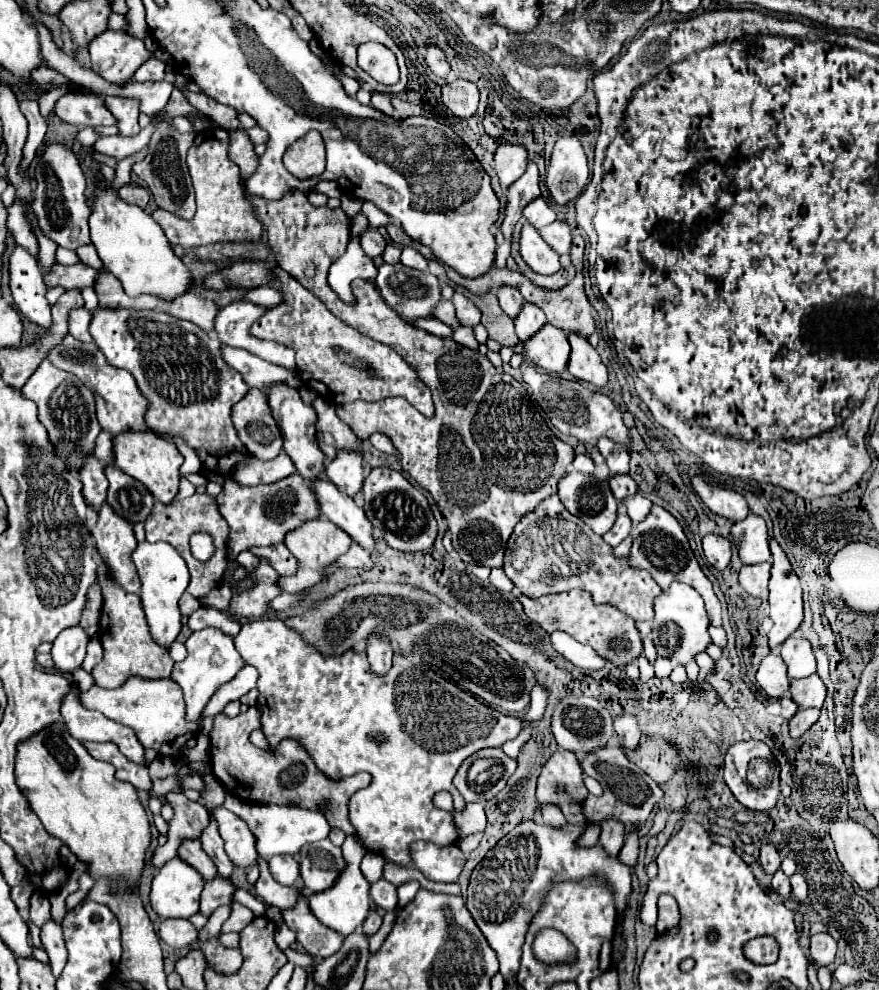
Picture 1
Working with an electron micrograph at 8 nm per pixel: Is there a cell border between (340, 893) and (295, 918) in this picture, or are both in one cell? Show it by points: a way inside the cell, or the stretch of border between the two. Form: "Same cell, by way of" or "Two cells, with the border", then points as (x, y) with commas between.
Two cells, with the border (308, 894), (307, 900), (312, 915), (324, 927), (339, 933), (343, 938)

